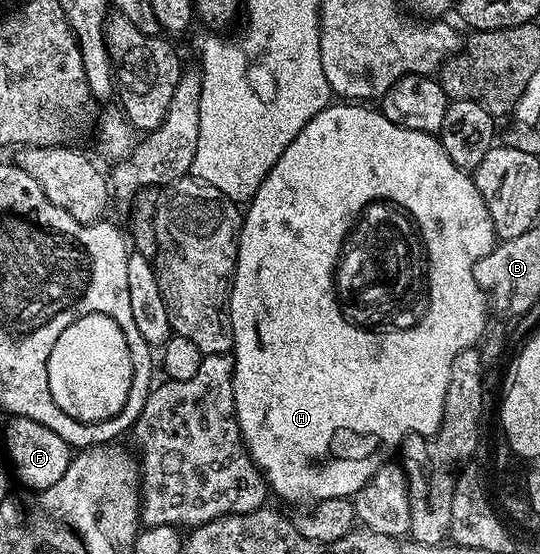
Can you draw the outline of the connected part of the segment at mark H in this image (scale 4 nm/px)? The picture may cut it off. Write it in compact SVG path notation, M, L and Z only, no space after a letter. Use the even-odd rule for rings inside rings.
M337 104L325 106L320 112L316 112L316 116L312 116L312 120L308 120L308 124L304 124L304 128L300 128L296 140L292 140L292 144L288 144L288 148L284 148L280 160L276 160L276 164L266 174L266 179L262 181L260 188L254 193L253 198L250 199L248 205L245 207L242 231L238 233L238 259L234 265L234 276L230 283L230 300L228 303L230 327L234 333L234 344L232 347L232 357L234 359L232 392L234 393L234 403L236 404L236 420L238 421L238 427L242 433L246 450L250 454L250 459L252 459L253 462L258 465L259 470L262 471L262 474L266 478L267 487L269 487L273 493L275 490L286 502L306 502L302 504L323 502L329 498L350 498L355 495L358 490L368 484L370 478L381 466L391 461L392 456L390 456L390 453L392 453L393 450L395 453L395 451L401 447L402 442L407 436L410 434L429 436L436 433L436 431L442 427L444 396L448 392L450 374L454 370L456 356L460 356L460 352L471 349L471 347L475 345L474 341L486 330L488 299L476 284L476 280L474 279L474 266L481 258L488 256L488 252L492 252L496 245L496 235L492 224L492 217L489 215L488 208L485 207L485 202L477 190L477 185L474 183L473 177L456 164L452 164L448 152L444 152L441 141L439 141L435 135L416 132L412 128L400 128L400 124L392 124L392 120L385 118L381 109L374 108L374 110L369 110L369 108L366 107L369 105L366 104L338 105L342 106L337 106ZM314 254L346 255L339 260L338 271L326 271L318 270L318 258Z

